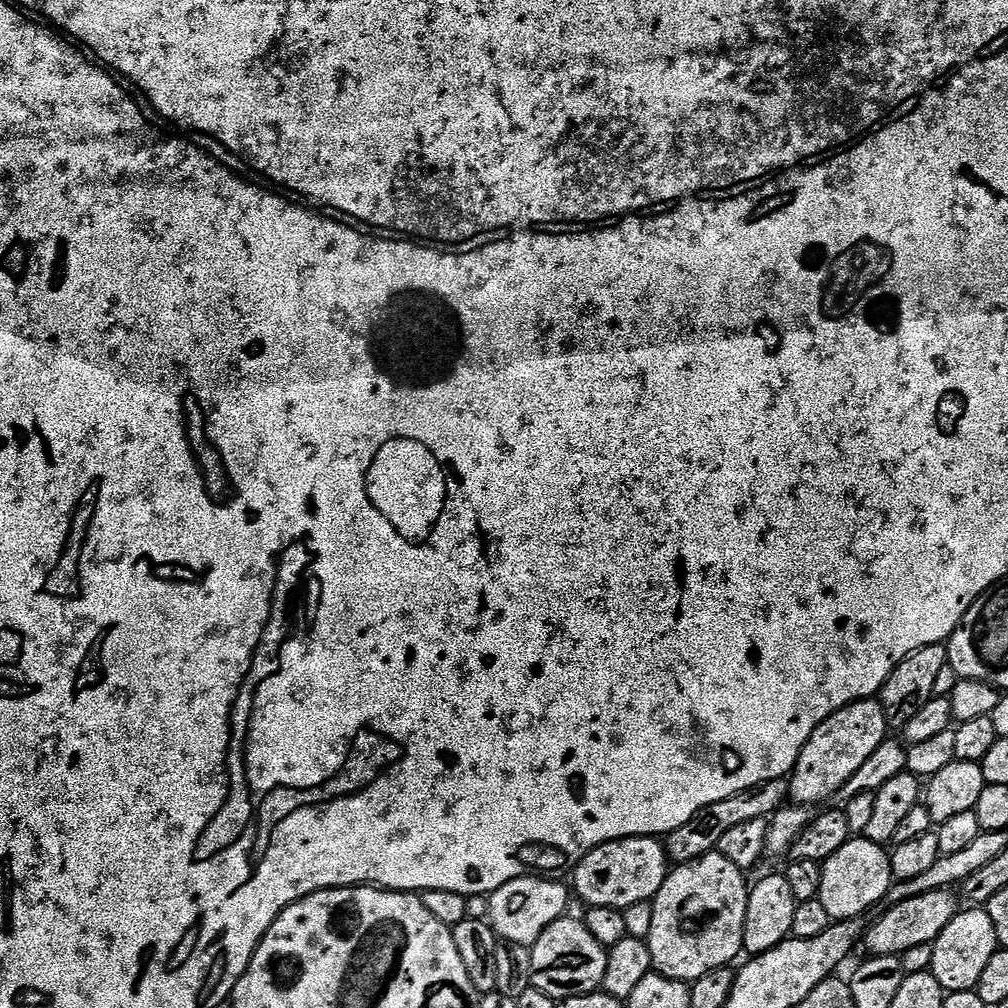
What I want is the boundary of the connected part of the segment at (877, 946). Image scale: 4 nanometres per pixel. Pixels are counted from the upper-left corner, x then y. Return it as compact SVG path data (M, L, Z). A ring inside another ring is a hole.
M939 888L926 894L918 894L914 898L906 898L906 902L898 902L889 907L889 912L881 914L877 920L873 919L868 925L867 932L862 937L862 948L873 956L899 956L903 957L906 950L914 950L914 946L931 944L936 941L938 934L950 926L956 917L955 891Z

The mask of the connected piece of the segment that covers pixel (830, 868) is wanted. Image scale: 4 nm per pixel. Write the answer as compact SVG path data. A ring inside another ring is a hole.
M853 838L838 850L829 860L825 860L822 865L822 886L820 887L819 900L822 906L826 906L826 914L832 916L833 921L849 920L855 916L863 916L871 913L871 908L881 899L887 897L888 891L893 886L892 867L890 866L890 855L886 851L885 845L875 844L863 838Z

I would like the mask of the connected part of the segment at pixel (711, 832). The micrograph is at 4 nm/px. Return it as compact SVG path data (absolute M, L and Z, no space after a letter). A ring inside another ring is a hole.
M781 778L779 780L767 780L765 784L759 784L757 788L750 788L746 792L739 792L722 802L707 804L690 822L682 822L678 830L668 833L663 841L664 850L668 854L668 859L673 865L694 862L702 858L707 852L715 852L718 841L725 836L734 826L739 826L741 822L754 822L754 818L768 818L779 808L785 807L788 795L788 781Z

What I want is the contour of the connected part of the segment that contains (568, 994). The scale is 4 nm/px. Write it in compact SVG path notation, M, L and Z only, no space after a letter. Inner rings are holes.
M565 914L559 920L550 922L546 930L538 938L538 942L530 945L531 987L550 994L550 998L562 1001L582 994L601 991L606 978L606 962L608 949L602 947L598 938L586 930L583 919Z

